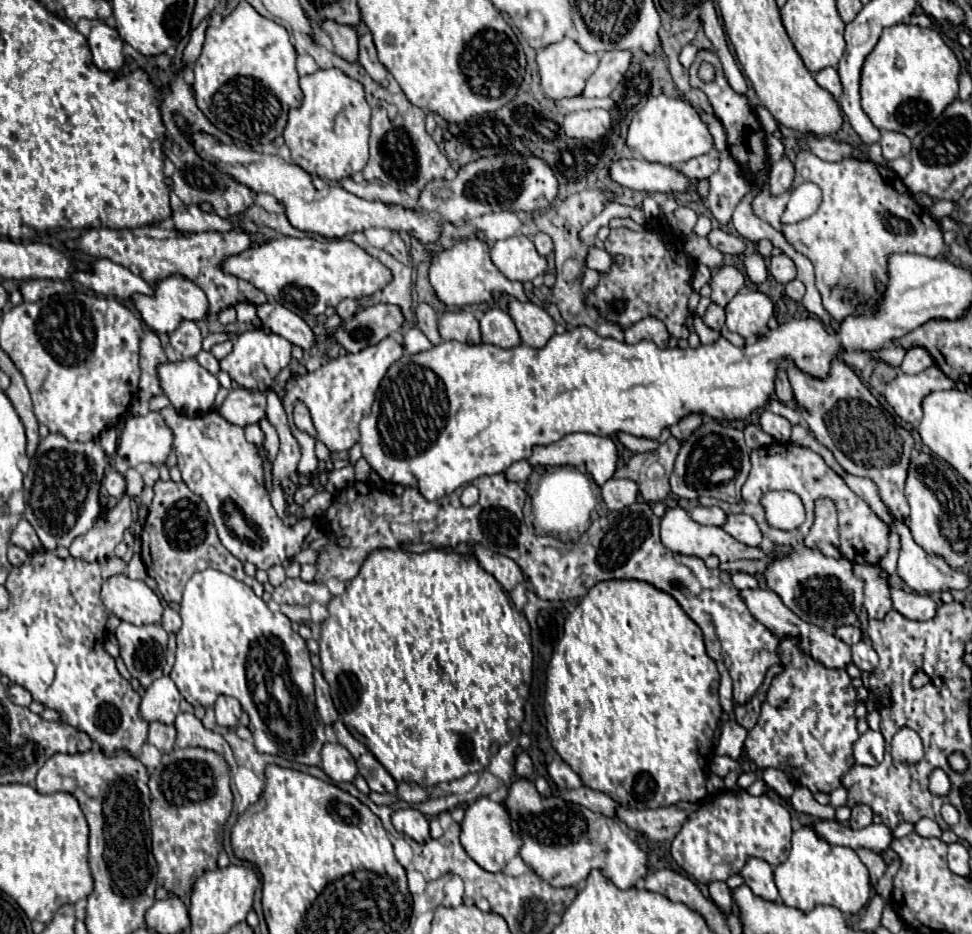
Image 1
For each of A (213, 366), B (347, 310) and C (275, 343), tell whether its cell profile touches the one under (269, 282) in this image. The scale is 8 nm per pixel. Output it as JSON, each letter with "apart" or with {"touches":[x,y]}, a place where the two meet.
{"A":"apart","B":{"touches":[349,298]},"C":"apart"}

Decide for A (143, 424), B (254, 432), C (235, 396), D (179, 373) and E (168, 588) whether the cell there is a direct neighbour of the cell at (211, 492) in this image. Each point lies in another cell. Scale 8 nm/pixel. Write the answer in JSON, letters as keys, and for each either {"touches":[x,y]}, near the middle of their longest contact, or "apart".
{"A":{"touches":[169,429]},"B":{"touches":[247,440]},"C":{"touches":[226,419]},"D":{"touches":[188,415]},"E":{"touches":[212,522]}}

